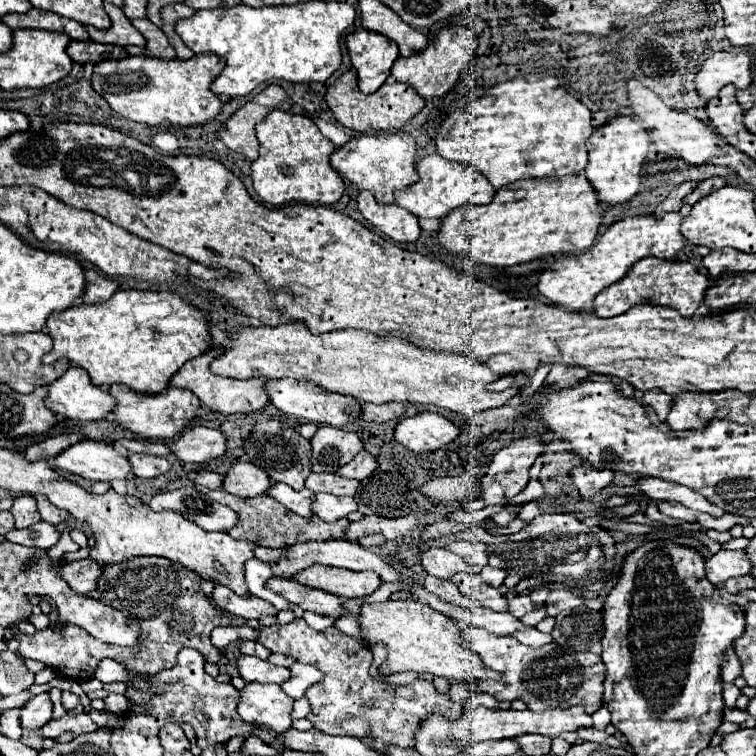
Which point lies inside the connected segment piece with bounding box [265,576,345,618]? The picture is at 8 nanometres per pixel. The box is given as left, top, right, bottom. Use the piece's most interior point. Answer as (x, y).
(311, 599)

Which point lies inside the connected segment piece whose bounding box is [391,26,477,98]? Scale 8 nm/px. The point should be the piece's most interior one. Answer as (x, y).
(433, 72)

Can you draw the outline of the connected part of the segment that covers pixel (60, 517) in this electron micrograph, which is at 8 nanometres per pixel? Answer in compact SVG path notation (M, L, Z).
M35 494L35 500L37 500L37 512L39 512L41 520L45 520L45 522L49 522L49 524L53 524L53 526L57 526L57 524L61 524L61 522L67 520L69 514L67 514L65 510L61 510L61 508L55 508L55 506L47 500L47 496Z

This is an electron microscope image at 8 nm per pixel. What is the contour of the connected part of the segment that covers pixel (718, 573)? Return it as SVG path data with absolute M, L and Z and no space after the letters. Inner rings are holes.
M719 550L705 562L705 572L707 580L711 584L723 584L725 580L733 576L745 576L749 574L751 564L745 556L745 550Z

